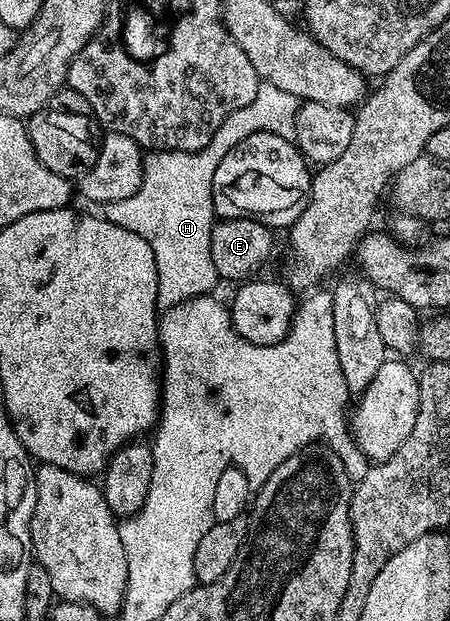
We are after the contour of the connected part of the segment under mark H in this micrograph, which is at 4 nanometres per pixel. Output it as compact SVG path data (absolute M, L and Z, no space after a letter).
M262 82L255 98L247 102L243 110L227 114L223 126L215 130L211 142L207 142L201 151L150 151L144 157L145 174L139 190L135 190L131 198L104 205L103 215L106 220L115 222L115 226L123 226L123 230L139 234L139 238L151 246L157 271L158 309L179 306L179 302L187 302L196 296L208 296L214 291L213 287L219 284L215 262L211 262L211 230L215 223L215 170L219 170L219 162L227 158L236 144L256 132L274 132L293 140L298 107L295 94L287 94L287 90L279 90L279 86Z

